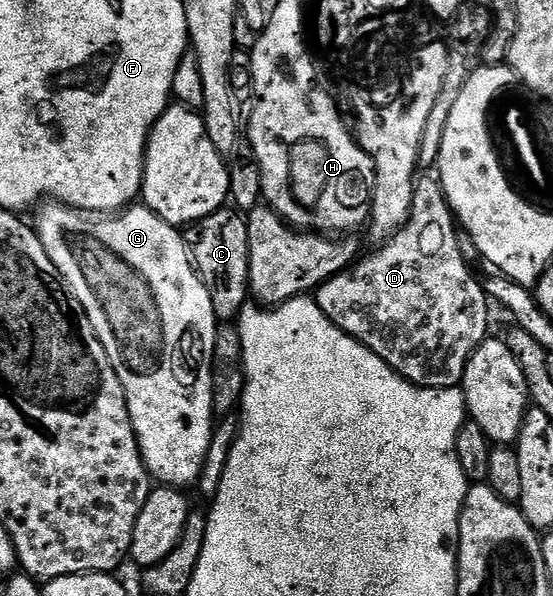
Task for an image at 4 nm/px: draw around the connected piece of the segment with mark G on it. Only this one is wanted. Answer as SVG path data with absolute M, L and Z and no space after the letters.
M61 203L43 204L37 213L32 225L40 243L44 243L48 259L52 259L66 280L77 308L88 315L124 387L132 427L151 478L171 487L193 486L208 455L210 435L216 424L210 357L220 322L214 314L208 287L204 287L192 264L185 236L141 203L113 215L72 209Z

